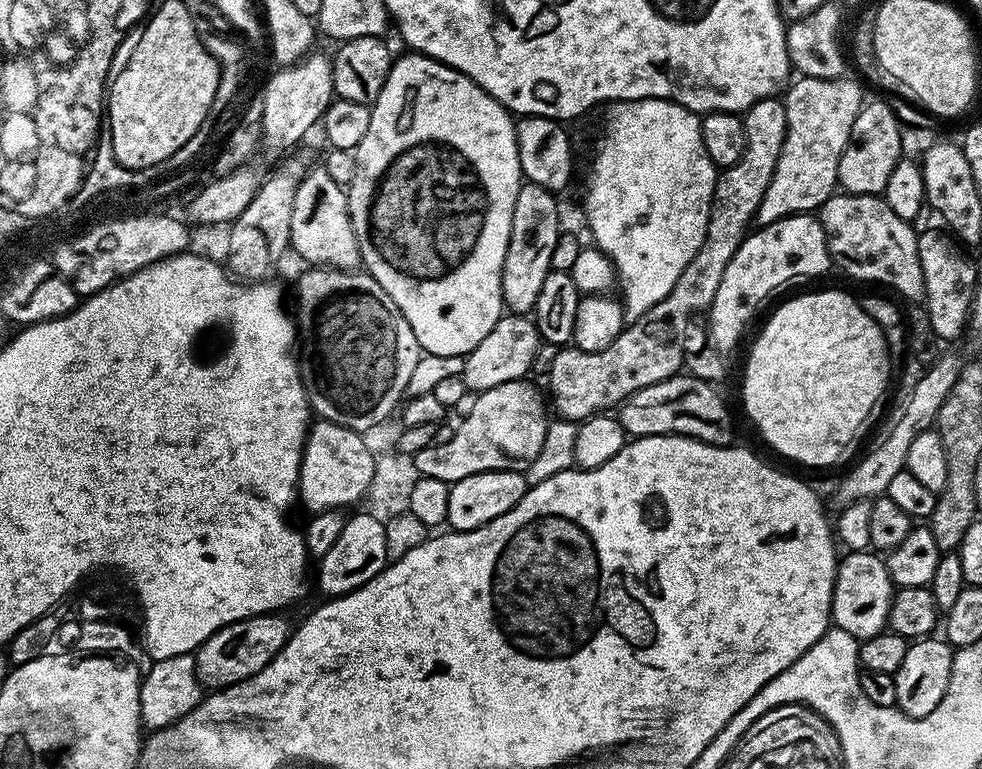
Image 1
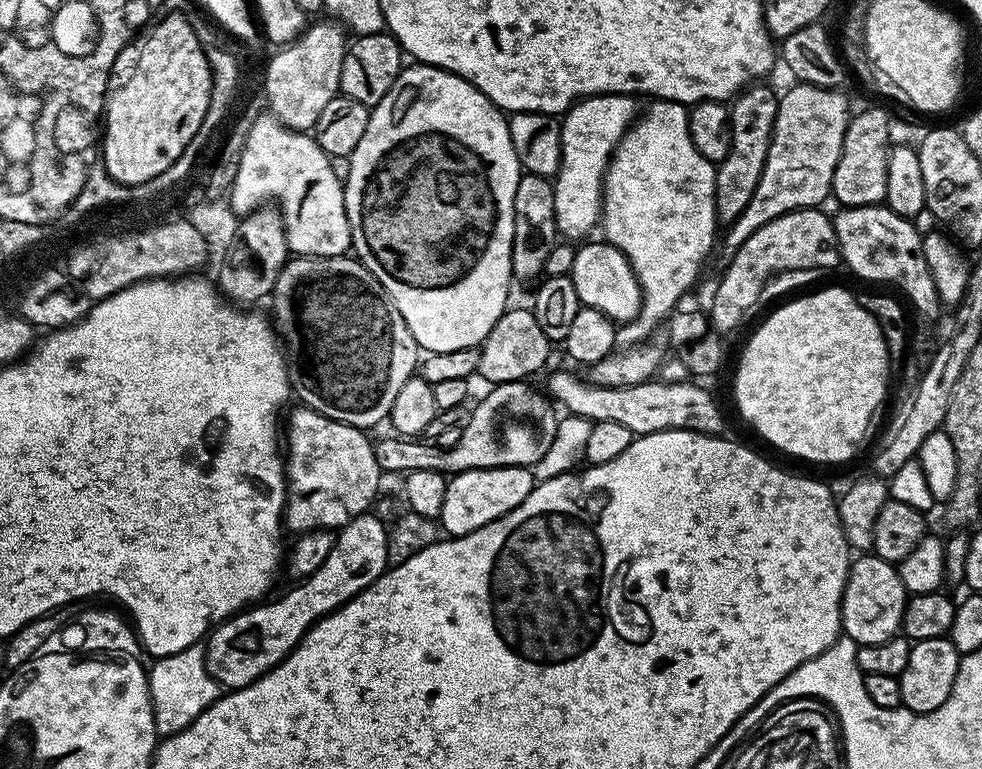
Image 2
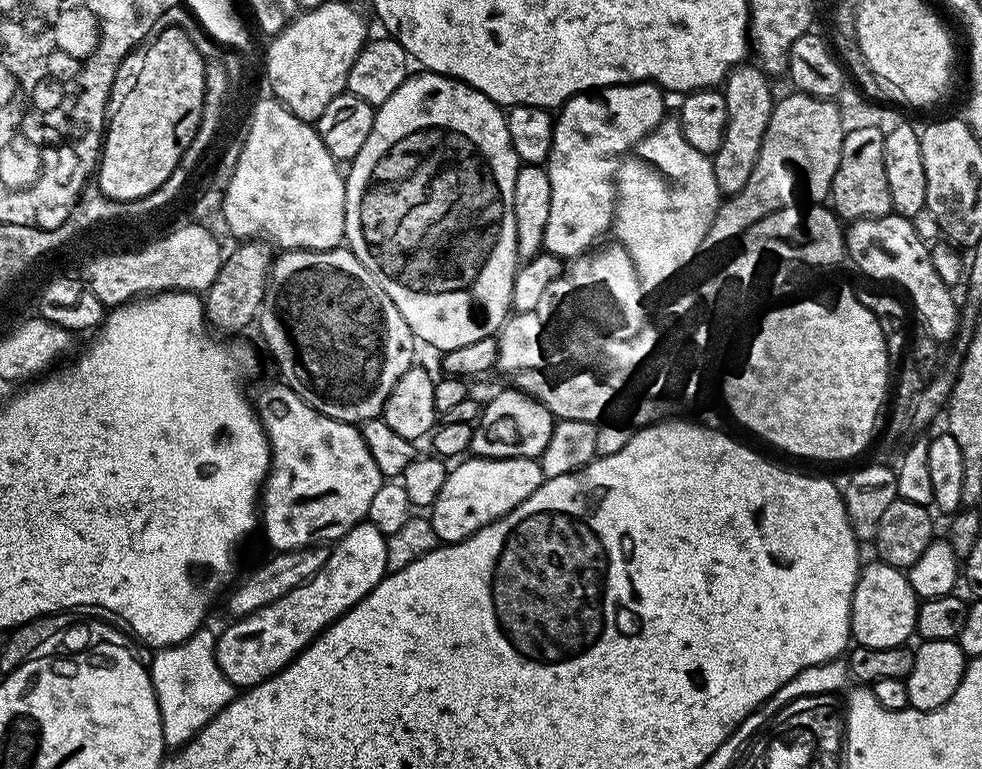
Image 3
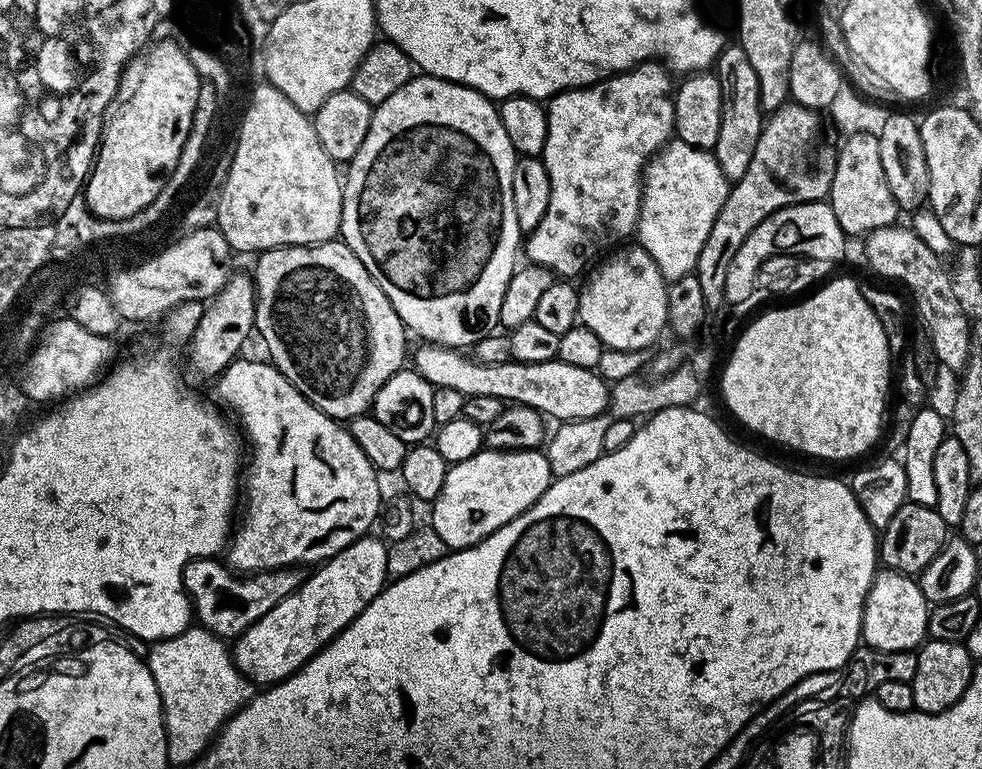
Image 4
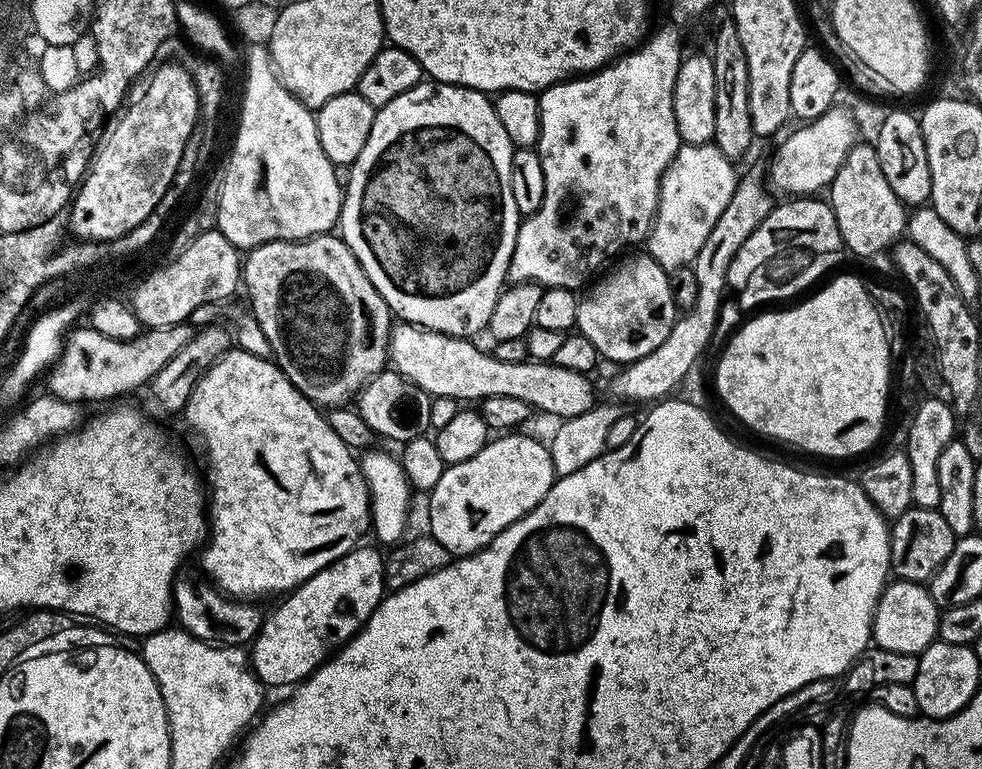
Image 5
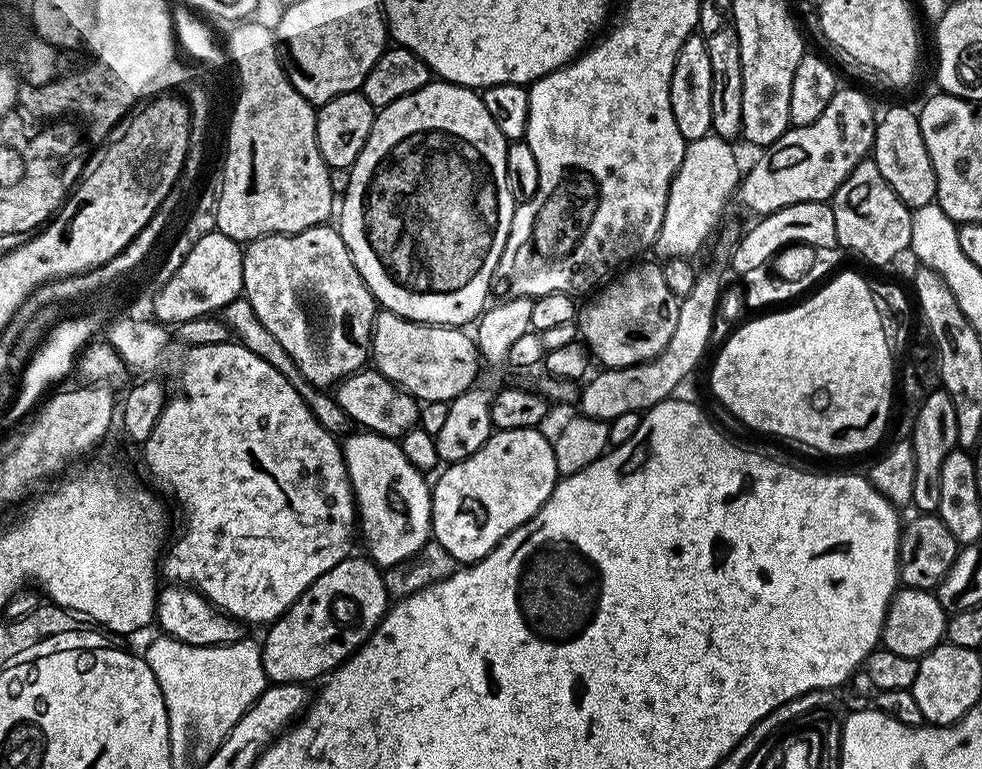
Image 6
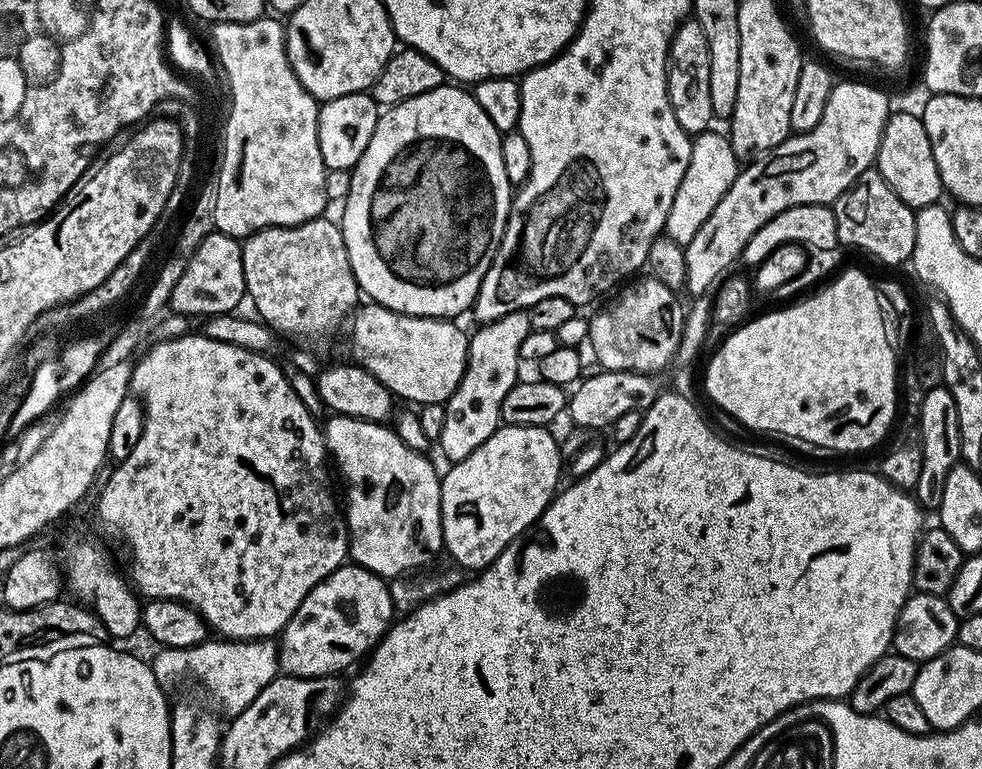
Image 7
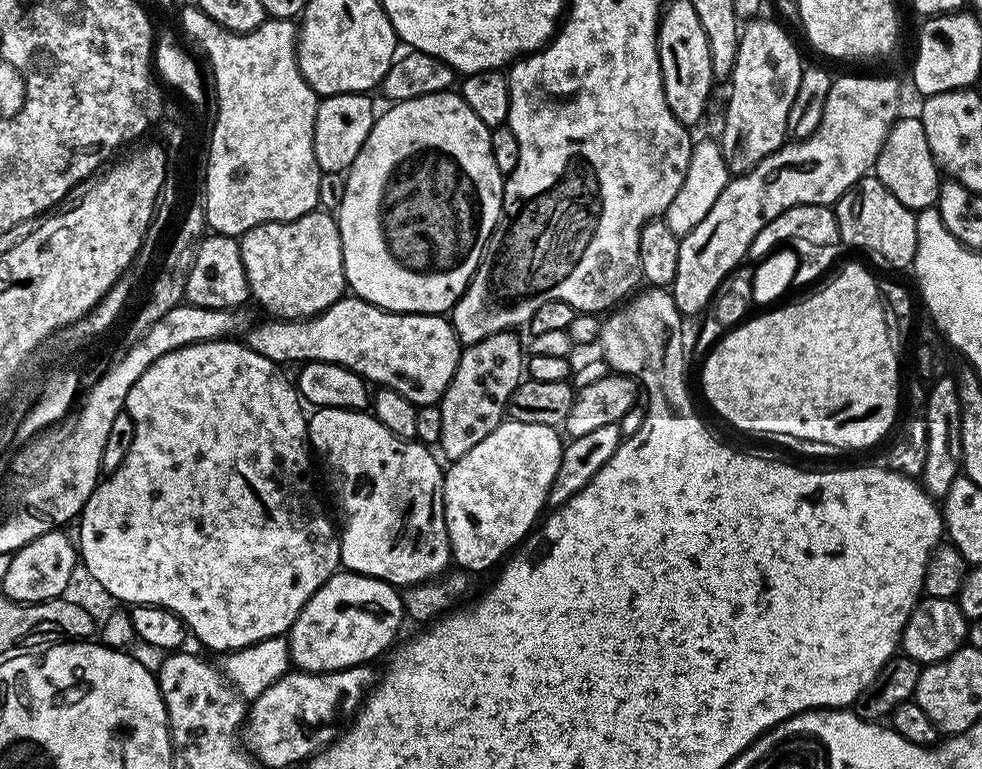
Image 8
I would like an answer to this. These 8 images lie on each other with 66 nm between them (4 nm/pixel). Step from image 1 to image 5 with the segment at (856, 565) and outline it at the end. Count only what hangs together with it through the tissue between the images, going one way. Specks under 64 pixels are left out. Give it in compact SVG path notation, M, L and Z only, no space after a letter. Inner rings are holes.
M893 579L884 585L880 601L876 603L876 613L872 619L875 647L898 650L898 654L911 656L924 652L937 639L940 613L941 609L937 608L931 591L923 583Z

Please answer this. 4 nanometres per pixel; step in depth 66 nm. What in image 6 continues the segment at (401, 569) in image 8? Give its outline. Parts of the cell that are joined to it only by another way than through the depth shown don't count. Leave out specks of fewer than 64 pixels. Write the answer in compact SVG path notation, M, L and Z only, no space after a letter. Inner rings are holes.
M360 430L349 435L342 447L356 498L358 532L364 535L372 563L385 569L418 554L432 536L432 489L429 481L424 481L425 473L412 465L391 436Z

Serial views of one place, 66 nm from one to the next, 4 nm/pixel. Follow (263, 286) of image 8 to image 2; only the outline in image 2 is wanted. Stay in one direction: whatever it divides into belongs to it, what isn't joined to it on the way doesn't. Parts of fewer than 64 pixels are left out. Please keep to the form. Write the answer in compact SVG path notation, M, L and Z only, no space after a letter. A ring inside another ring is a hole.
M348 254L296 256L289 259L278 274L270 303L270 316L282 341L288 380L292 383L295 399L326 418L361 430L369 430L383 420L385 423L394 406L394 398L398 398L398 390L402 390L417 371L418 345L378 278Z

